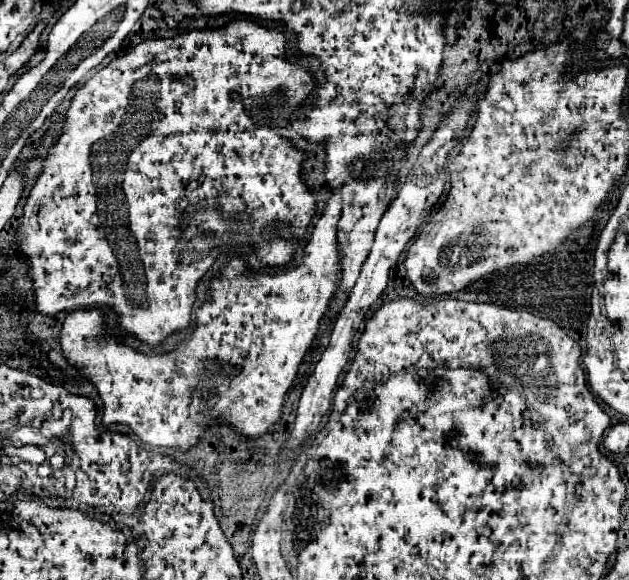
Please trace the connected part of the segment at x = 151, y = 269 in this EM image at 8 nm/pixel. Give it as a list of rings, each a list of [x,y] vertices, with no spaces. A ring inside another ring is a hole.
[[[234,18],[226,28],[220,30],[192,30],[182,36],[174,36],[172,40],[146,40],[138,44],[134,50],[130,50],[126,56],[112,60],[106,68],[96,72],[84,86],[78,88],[68,112],[66,112],[66,126],[64,134],[58,138],[58,142],[52,148],[52,154],[44,160],[44,172],[38,176],[26,206],[24,206],[24,218],[22,226],[18,228],[18,244],[20,250],[30,260],[30,274],[34,278],[36,288],[36,308],[42,314],[58,314],[60,310],[78,310],[78,308],[94,308],[94,306],[112,306],[116,314],[120,316],[120,326],[128,330],[136,338],[148,338],[150,344],[160,344],[168,334],[180,328],[188,328],[190,324],[190,312],[194,304],[194,288],[198,280],[209,270],[213,261],[218,256],[218,249],[212,248],[214,244],[222,242],[222,236],[230,230],[230,226],[222,220],[222,216],[212,210],[208,204],[206,210],[196,214],[198,202],[206,202],[210,198],[216,198],[224,192],[228,194],[240,194],[246,204],[246,214],[250,216],[250,222],[254,226],[268,226],[272,222],[288,222],[294,228],[294,236],[302,236],[306,232],[306,226],[310,224],[314,216],[314,194],[306,190],[302,182],[302,158],[304,152],[298,152],[288,140],[280,138],[262,118],[256,118],[256,108],[250,106],[250,98],[266,100],[270,94],[274,94],[278,88],[288,100],[288,110],[300,104],[312,90],[314,90],[314,78],[310,72],[302,70],[298,64],[290,64],[284,56],[286,50],[286,38],[280,30],[264,28],[256,21],[249,18]],[[182,238],[192,250],[204,250],[212,248],[207,256],[184,266],[176,248],[176,242]]]

